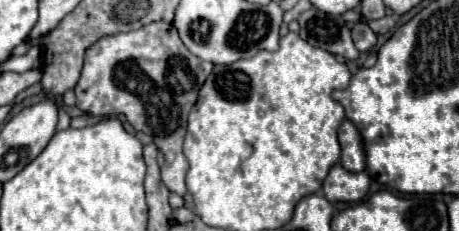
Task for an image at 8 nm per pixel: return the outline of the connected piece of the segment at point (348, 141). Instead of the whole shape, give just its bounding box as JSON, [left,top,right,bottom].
[338,120,366,172]

